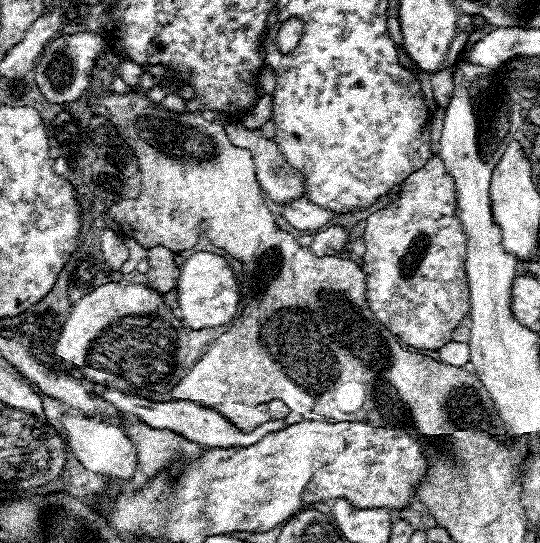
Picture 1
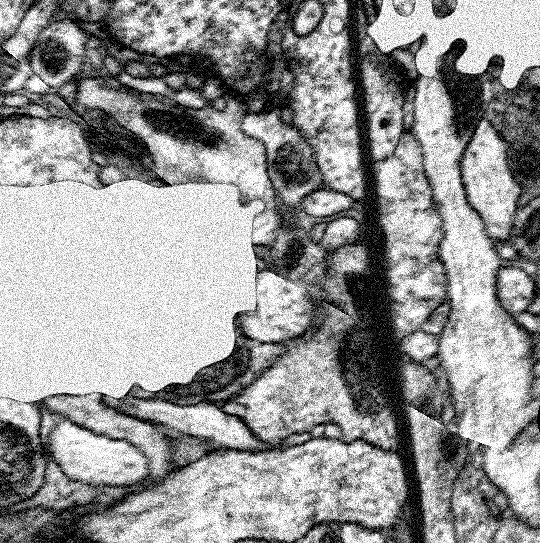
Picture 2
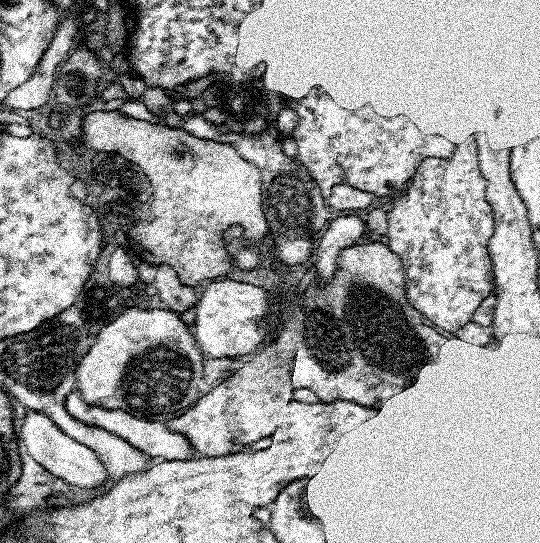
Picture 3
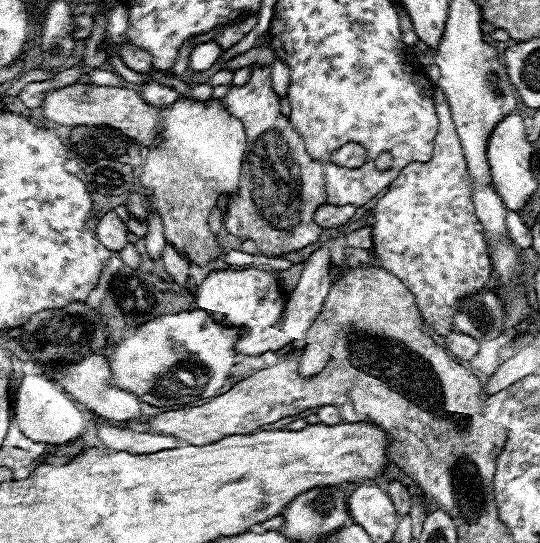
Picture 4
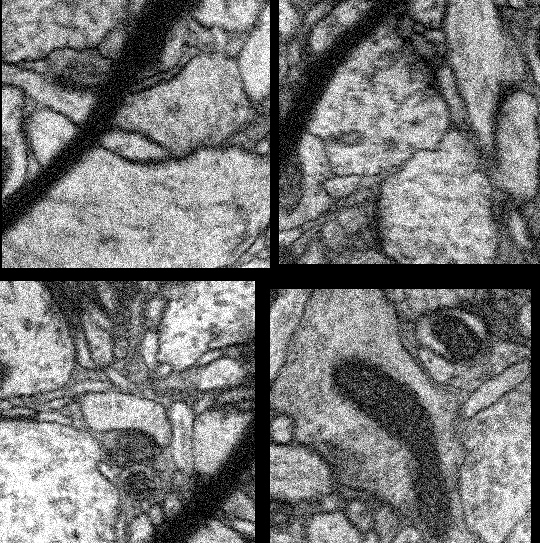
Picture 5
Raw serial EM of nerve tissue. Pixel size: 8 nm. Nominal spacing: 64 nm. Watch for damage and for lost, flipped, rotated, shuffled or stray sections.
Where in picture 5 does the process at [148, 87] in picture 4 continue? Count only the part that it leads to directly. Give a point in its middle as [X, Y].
[181, 416]

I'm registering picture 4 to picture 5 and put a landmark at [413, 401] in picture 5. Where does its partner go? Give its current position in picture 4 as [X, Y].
[433, 379]

